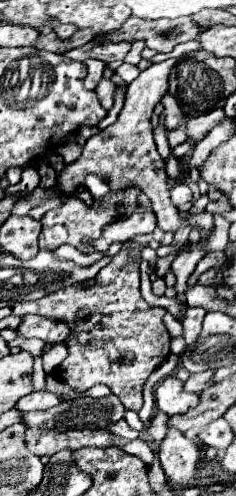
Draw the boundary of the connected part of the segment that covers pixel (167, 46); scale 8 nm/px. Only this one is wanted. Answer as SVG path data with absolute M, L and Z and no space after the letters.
M131 16L121 30L115 30L109 36L115 42L145 40L145 44L149 48L153 48L155 52L171 52L179 42L195 40L199 32L201 32L201 28L199 28L199 24L193 22L191 16L179 16L175 20L169 20L169 18L139 20L135 16Z

